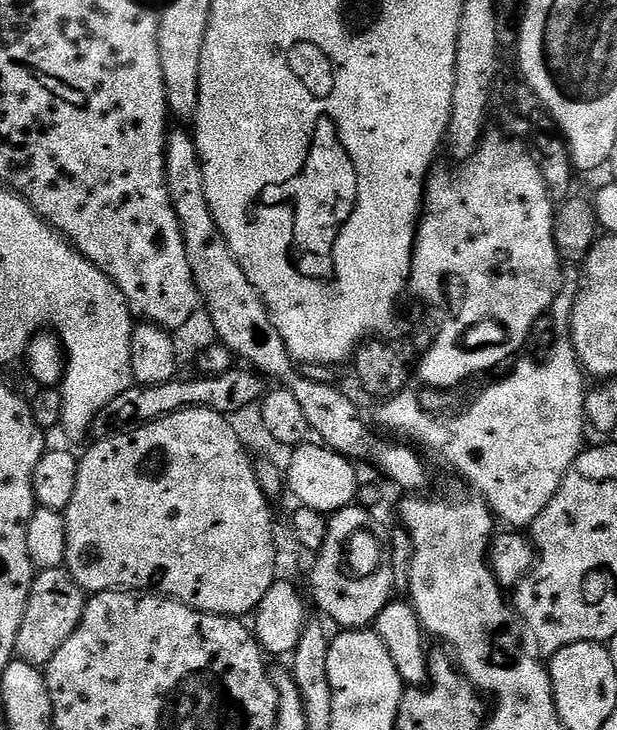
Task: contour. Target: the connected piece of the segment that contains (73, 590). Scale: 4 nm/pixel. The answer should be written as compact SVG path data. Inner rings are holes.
M64 568L36 572L32 581L30 598L26 602L26 614L22 614L22 626L18 626L15 659L33 664L43 669L62 650L62 642L78 630L86 603L83 588L72 581L72 576Z

